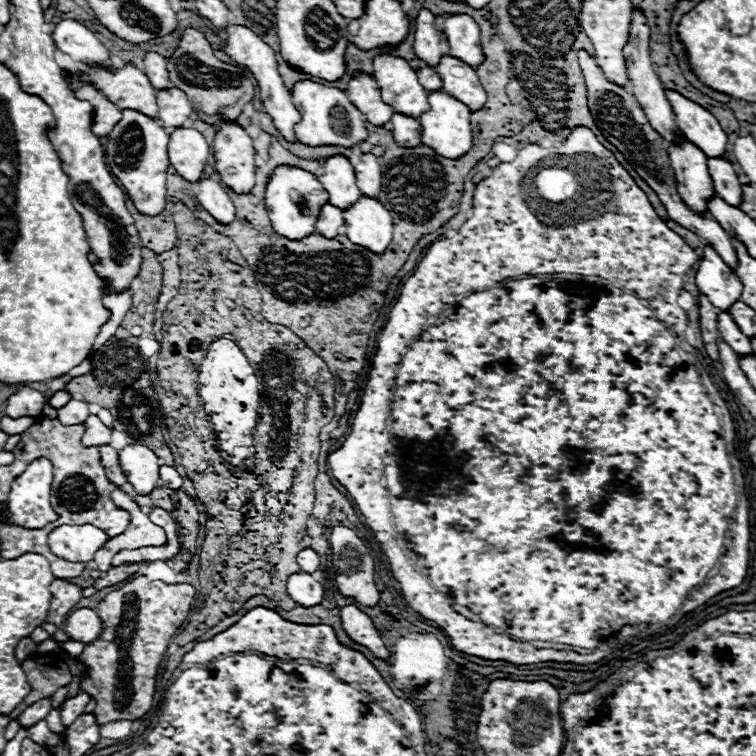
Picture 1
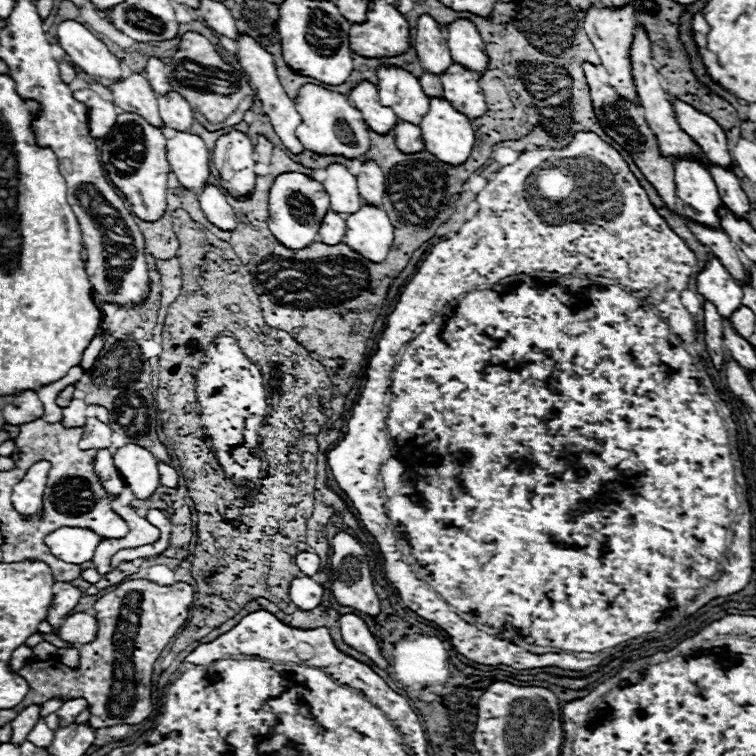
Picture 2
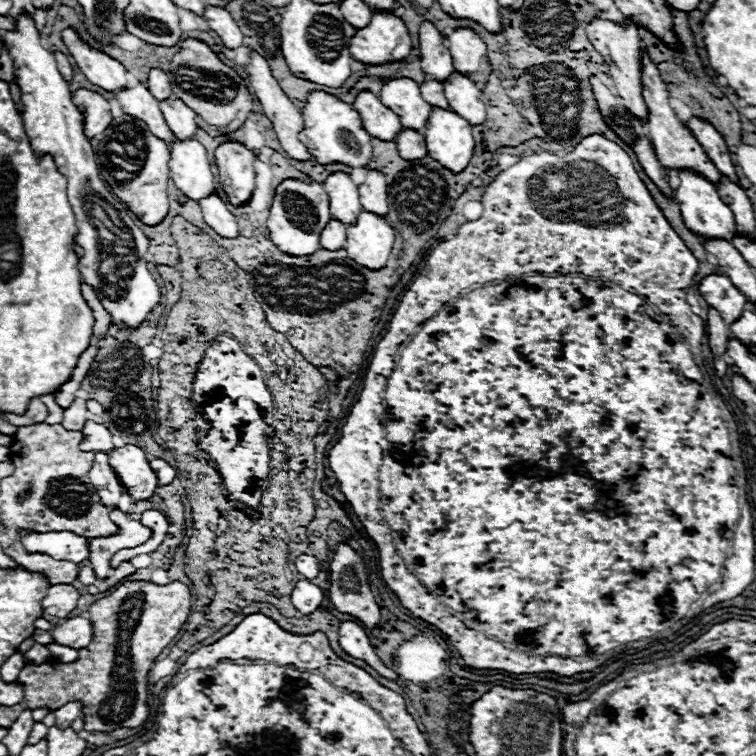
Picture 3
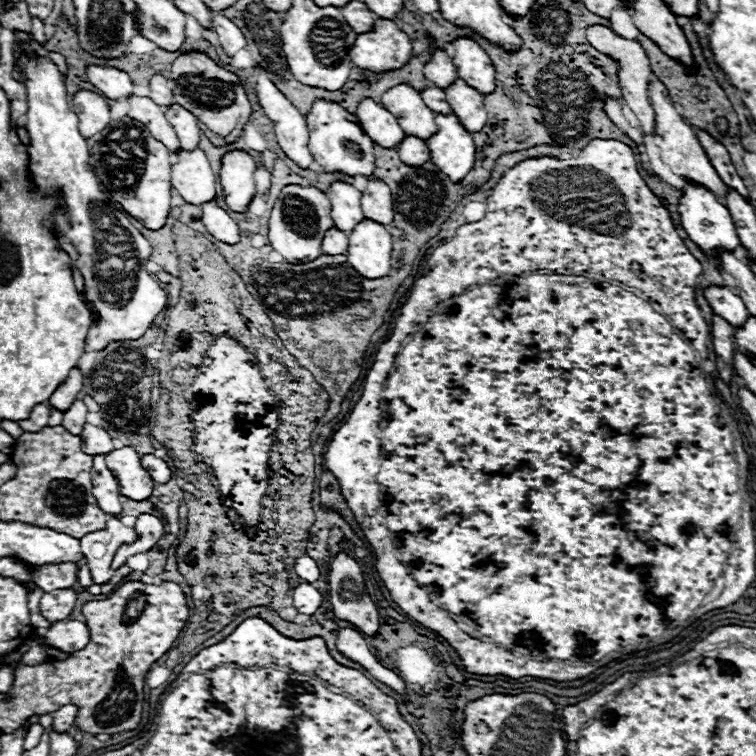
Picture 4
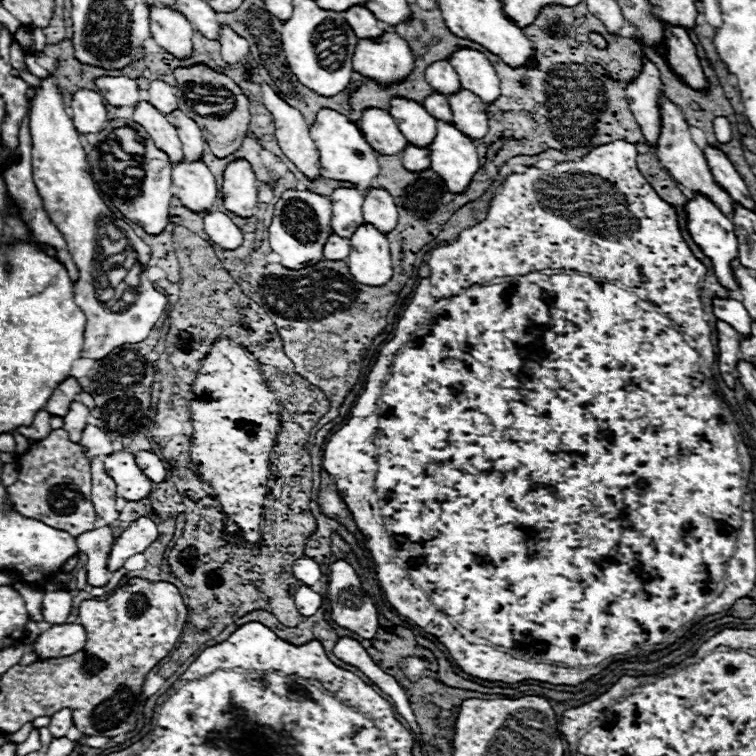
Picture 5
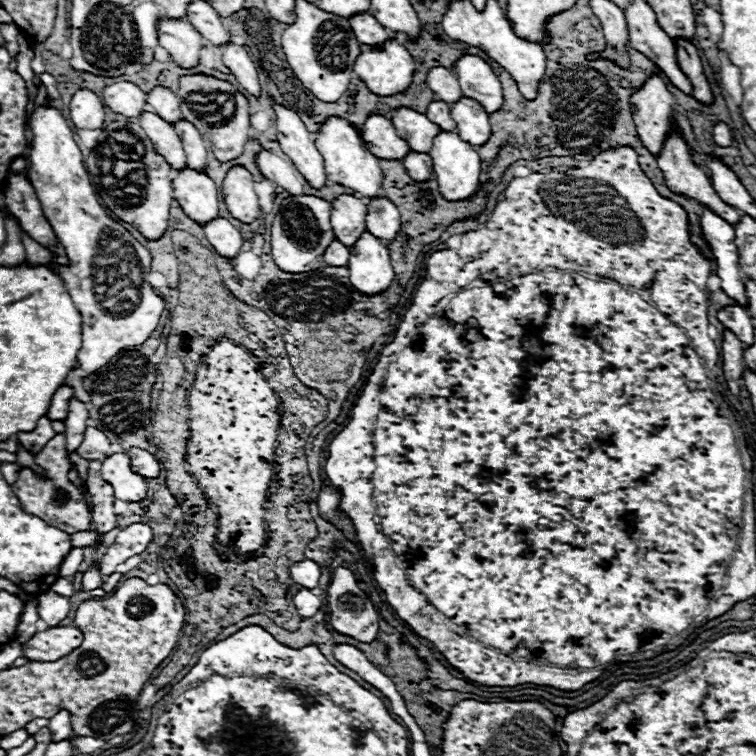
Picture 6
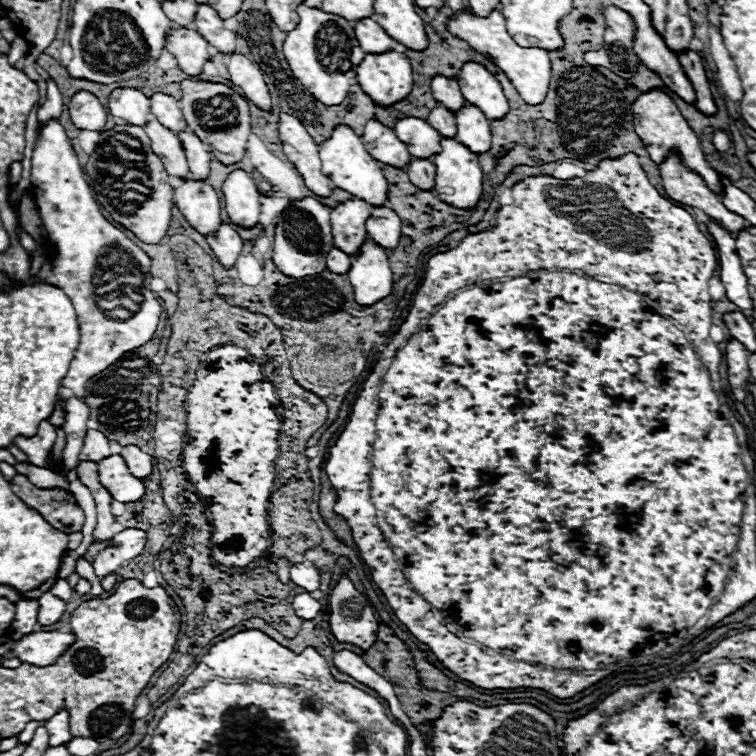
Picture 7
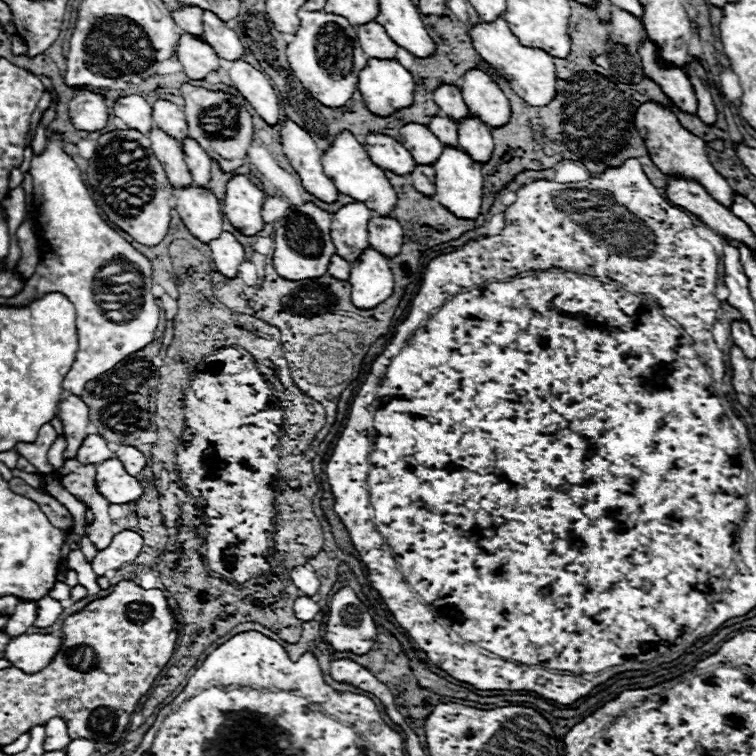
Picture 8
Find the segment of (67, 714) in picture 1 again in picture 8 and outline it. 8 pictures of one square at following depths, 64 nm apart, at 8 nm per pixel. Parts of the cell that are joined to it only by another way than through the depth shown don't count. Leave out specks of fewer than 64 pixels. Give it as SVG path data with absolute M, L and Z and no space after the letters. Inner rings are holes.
M52 718L44 724L46 728L46 740L44 740L44 750L64 750L70 744L70 736L68 736L68 728L66 722L62 718Z

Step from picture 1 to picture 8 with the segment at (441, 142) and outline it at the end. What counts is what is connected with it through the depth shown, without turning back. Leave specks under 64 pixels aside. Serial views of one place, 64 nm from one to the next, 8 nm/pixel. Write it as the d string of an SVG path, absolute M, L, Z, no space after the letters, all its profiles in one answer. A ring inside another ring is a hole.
M444 146L444 152L434 162L436 168L436 200L460 218L476 218L482 204L482 172L464 150Z

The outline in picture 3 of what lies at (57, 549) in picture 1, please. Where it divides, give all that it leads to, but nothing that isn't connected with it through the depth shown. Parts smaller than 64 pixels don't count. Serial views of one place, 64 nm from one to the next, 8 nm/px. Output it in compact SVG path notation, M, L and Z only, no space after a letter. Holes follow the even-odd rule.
M44 532L24 536L24 546L28 552L46 552L54 560L68 560L80 564L88 560L88 538L76 532Z

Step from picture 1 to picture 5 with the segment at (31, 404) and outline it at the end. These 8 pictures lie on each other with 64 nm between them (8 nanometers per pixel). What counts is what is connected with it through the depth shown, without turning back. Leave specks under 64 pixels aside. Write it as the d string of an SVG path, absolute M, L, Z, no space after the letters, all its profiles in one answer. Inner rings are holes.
M42 408L42 410L38 410L38 412L36 412L34 422L32 422L30 426L20 426L18 430L20 430L20 434L24 434L26 438L40 440L40 438L48 436L48 432L52 430L52 428L50 428L50 414Z

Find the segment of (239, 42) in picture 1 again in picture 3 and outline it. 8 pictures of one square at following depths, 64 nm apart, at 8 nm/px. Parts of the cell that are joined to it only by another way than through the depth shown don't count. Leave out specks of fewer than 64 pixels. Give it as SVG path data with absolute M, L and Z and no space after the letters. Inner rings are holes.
M250 52L250 64L248 64L246 72L248 72L248 76L250 76L250 86L252 86L256 98L258 98L260 104L262 104L262 112L264 112L264 114L272 120L272 124L274 124L274 132L276 132L276 136L278 136L278 140L280 140L280 144L282 144L282 150L284 150L290 158L294 158L294 160L308 160L308 158L312 158L310 152L308 152L308 148L306 148L306 146L300 142L300 138L298 138L298 132L304 128L304 118L302 118L300 110L296 108L296 104L292 104L292 100L290 100L290 98L282 92L282 88L278 86L276 78L272 76L272 70L270 70L270 66L268 66L268 60L266 60L262 54L258 54L258 52Z

